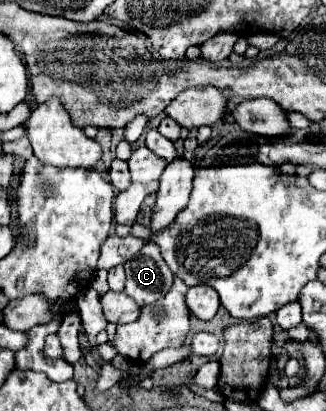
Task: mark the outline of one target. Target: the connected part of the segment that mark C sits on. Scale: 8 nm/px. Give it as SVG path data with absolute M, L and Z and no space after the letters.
M146 243L140 253L126 265L126 287L124 293L130 295L138 307L150 305L164 297L172 285L172 271L160 255L160 247Z

